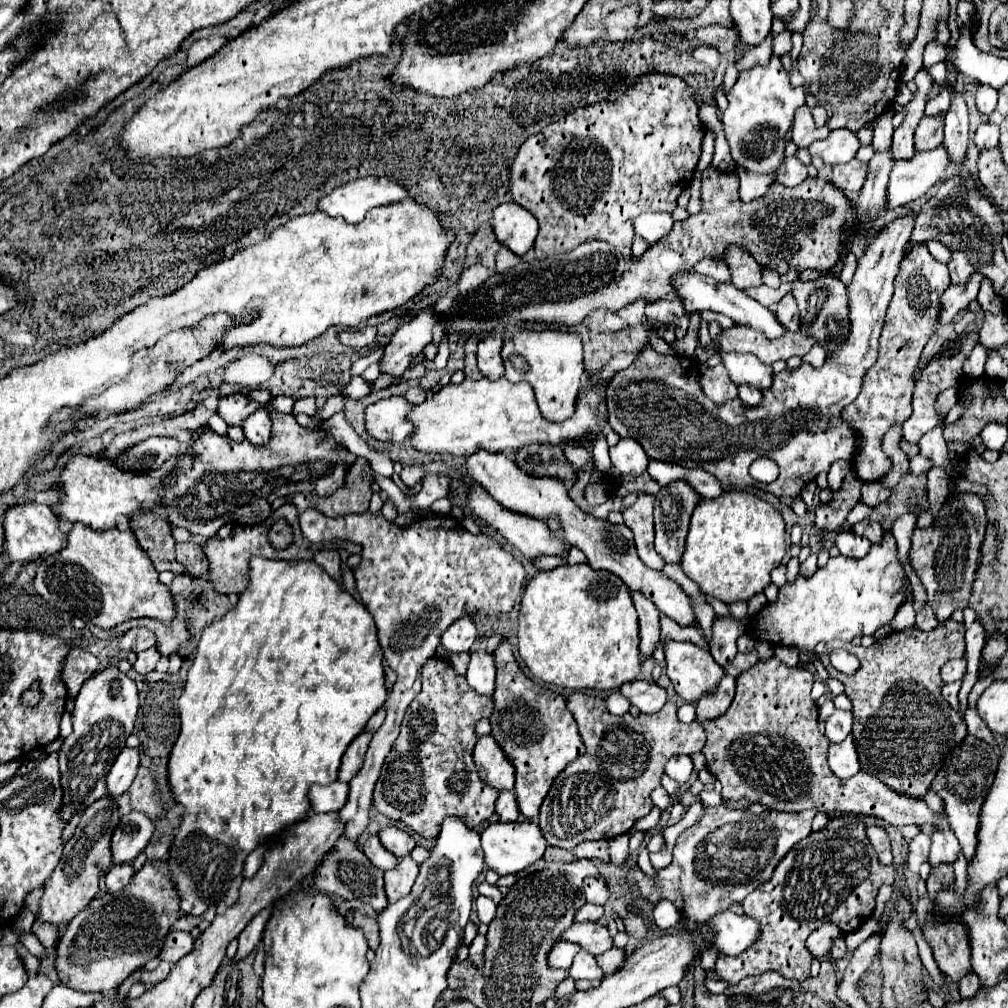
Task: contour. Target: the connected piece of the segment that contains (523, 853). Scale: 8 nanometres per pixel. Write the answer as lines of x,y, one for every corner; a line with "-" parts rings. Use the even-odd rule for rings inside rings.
532,821
492,823
482,833
482,849
486,855
486,865
492,867
498,875
510,875
510,873
518,873
518,871
526,869
528,865
536,863
544,855
546,847
548,847
548,843
542,837
540,827

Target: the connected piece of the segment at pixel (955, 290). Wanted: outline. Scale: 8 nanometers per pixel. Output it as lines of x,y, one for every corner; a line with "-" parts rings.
970,275
970,279
966,283
958,283
958,285
950,285
944,295
942,295
942,311
940,311
940,325
952,321
962,309
966,309
966,305
970,301
976,299
980,283
982,283
984,275

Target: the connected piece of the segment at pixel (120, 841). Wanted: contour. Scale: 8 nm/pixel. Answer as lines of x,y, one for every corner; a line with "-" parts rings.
130,813
124,819
124,829
116,827
112,837
112,859
114,863
130,863
138,853
146,849
154,833
154,823
144,813

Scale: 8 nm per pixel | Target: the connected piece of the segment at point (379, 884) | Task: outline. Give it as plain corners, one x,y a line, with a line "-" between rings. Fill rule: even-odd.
338,839
334,847
324,855
322,863
314,873
314,889
328,895
338,895
342,899
362,899
364,903
370,903
376,913
380,913
388,905
384,893
384,879
376,879
376,867
372,863
362,865
362,859
366,859
366,855
358,849
356,841

